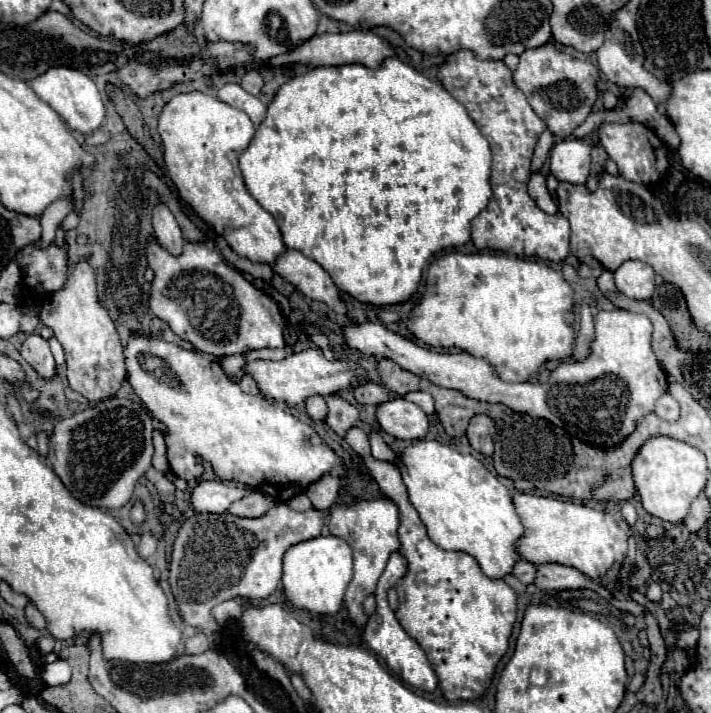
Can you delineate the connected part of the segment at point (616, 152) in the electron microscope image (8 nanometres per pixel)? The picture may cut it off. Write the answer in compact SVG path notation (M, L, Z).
M639 122L601 124L599 126L599 144L607 150L611 160L617 164L619 174L629 182L641 182L641 184L657 182L669 168L665 144L653 134L653 130L649 130L647 126Z

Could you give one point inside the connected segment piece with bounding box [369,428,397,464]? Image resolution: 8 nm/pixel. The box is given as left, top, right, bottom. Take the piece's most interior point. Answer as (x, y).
(380, 450)

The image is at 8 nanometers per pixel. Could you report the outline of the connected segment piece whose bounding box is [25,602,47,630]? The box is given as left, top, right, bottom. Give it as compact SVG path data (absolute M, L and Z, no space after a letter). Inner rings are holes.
M31 602L25 606L25 616L27 616L27 620L31 622L31 626L33 626L33 628L39 628L39 630L41 630L41 628L45 628L45 626L47 626L47 620L43 618L43 614L41 614L41 612L37 612L37 610L35 610L35 606L33 606Z

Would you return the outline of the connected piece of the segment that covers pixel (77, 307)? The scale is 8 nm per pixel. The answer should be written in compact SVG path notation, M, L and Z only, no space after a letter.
M85 262L77 264L73 274L69 274L67 284L59 292L53 292L49 300L51 302L43 304L39 318L55 332L65 348L69 386L91 402L113 398L125 380L125 356L115 324L107 310L97 302L95 274L91 266Z

